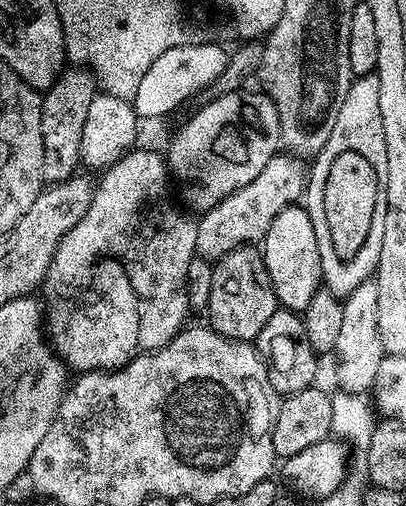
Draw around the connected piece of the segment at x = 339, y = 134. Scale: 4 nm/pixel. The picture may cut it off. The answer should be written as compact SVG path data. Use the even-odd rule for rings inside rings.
M374 73L354 77L353 87L347 92L347 100L343 100L343 108L339 108L339 120L335 120L335 128L331 128L331 136L327 136L327 144L323 144L316 158L312 159L305 184L303 205L311 216L313 226L325 226L321 192L329 164L337 156L337 150L357 150L369 154L369 160L377 166L377 172L381 176L387 176L387 147L383 119L379 114L379 80Z

